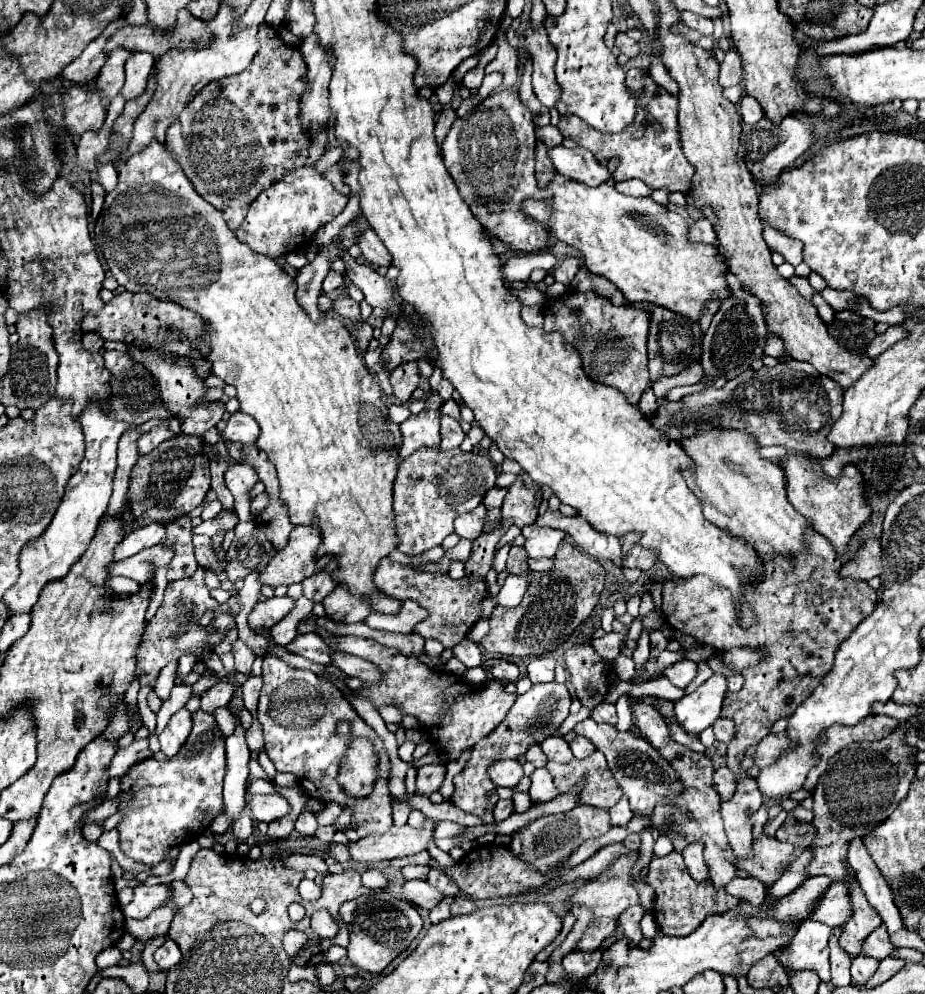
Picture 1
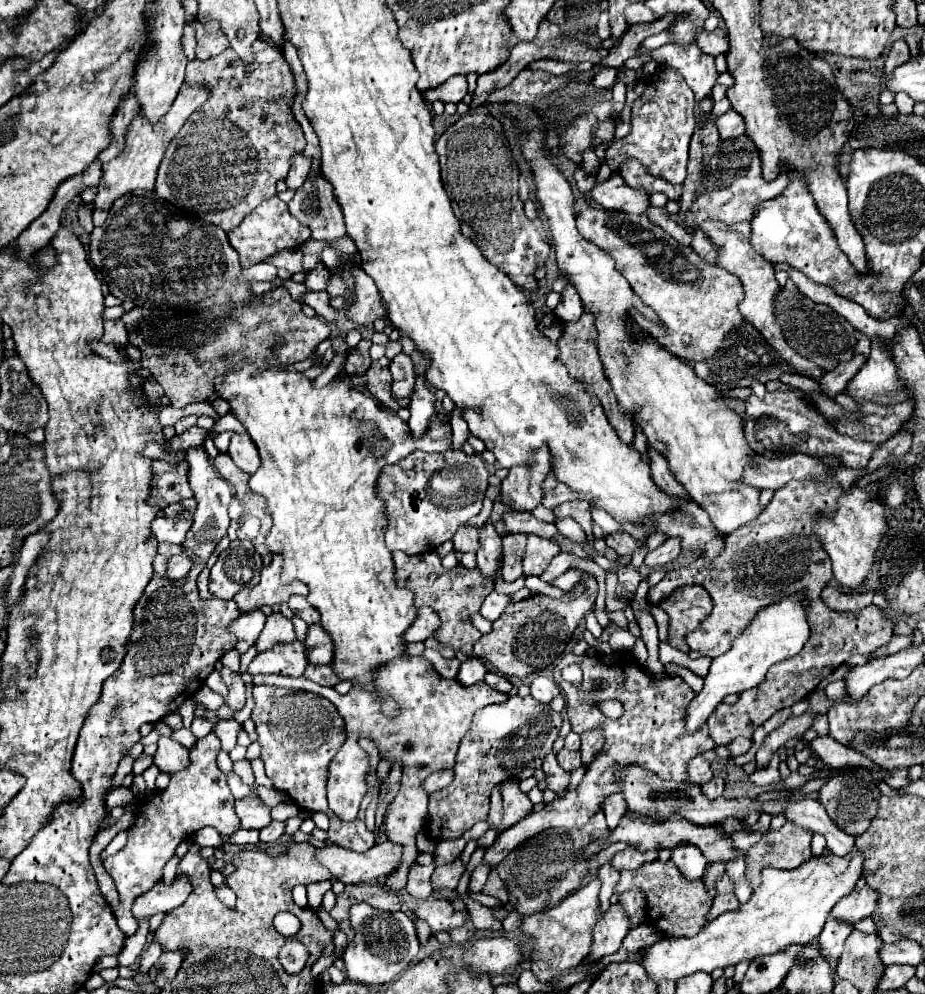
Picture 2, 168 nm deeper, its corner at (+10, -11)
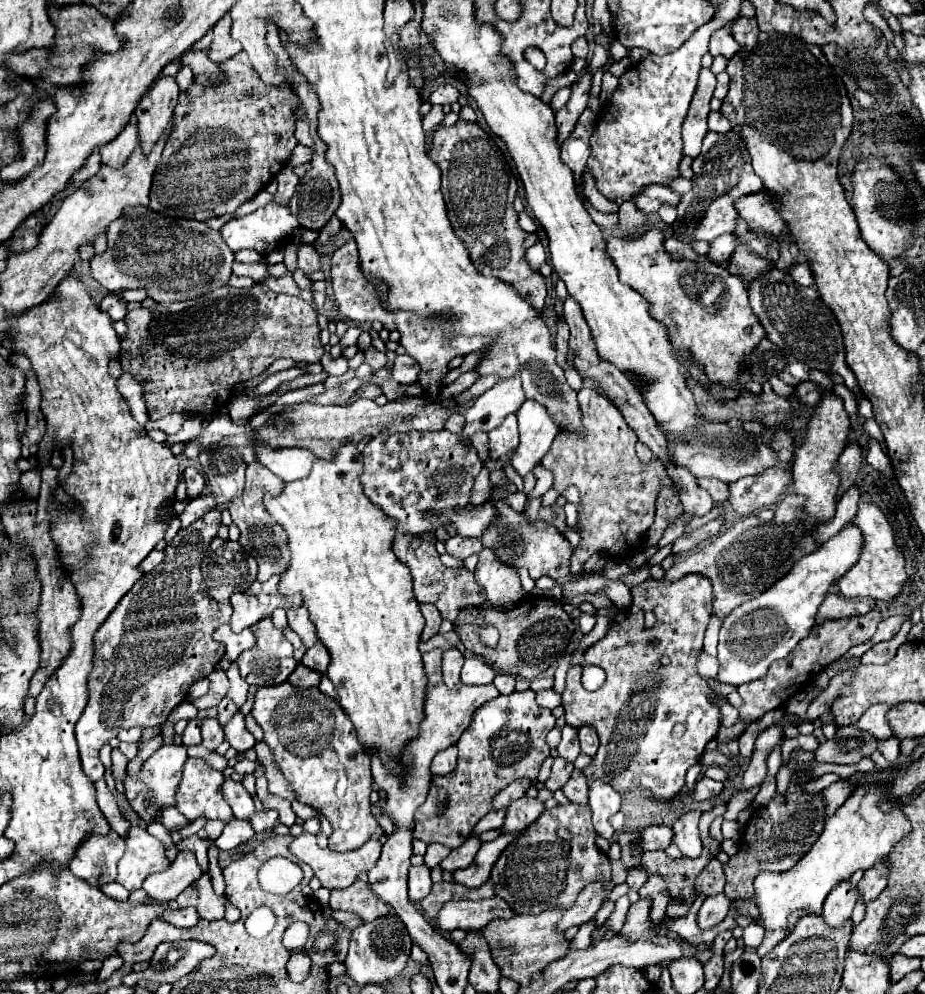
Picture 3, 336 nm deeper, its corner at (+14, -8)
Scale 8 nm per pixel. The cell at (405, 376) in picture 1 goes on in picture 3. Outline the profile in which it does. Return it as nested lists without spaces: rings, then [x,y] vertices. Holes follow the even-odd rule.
[[[397,355],[395,359],[395,369],[393,369],[393,379],[397,383],[417,383],[419,379],[419,373],[421,373],[421,367],[417,365],[417,361],[409,355]]]

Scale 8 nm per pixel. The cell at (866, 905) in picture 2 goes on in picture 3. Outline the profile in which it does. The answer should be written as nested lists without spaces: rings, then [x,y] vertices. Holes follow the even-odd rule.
[[[883,857],[883,861],[877,861],[871,869],[865,871],[861,883],[859,883],[859,897],[869,903],[873,901],[873,897],[877,897],[885,885],[887,885],[887,875],[889,875],[889,863],[885,865],[887,857]]]

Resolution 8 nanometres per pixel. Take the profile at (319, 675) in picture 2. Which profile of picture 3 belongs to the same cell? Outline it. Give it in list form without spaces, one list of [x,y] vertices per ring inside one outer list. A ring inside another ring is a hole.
[[[297,665],[297,669],[289,675],[287,683],[295,685],[295,687],[303,687],[303,689],[309,689],[309,687],[317,687],[321,681],[321,673],[313,673],[311,669],[307,669],[305,665]]]

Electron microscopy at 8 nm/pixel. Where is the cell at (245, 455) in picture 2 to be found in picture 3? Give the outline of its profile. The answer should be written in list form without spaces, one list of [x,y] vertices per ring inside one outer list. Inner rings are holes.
[[[257,445],[255,449],[259,455],[259,463],[271,469],[283,481],[297,481],[307,477],[311,473],[313,463],[317,461],[317,457],[309,449],[301,447],[271,449],[267,445]]]

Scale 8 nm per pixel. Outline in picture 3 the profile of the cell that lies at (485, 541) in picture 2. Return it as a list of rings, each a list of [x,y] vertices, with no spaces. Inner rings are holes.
[[[483,549],[479,557],[481,559],[475,569],[475,581],[487,591],[487,601],[495,609],[513,609],[523,597],[527,597],[517,571],[503,565],[495,557],[493,549]]]

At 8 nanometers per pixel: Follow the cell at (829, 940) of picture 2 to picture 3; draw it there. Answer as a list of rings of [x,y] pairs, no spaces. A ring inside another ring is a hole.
[[[849,879],[841,881],[841,885],[837,885],[837,889],[833,889],[833,893],[829,893],[829,897],[825,899],[825,905],[823,905],[825,921],[833,927],[843,925],[843,921],[851,917],[857,897],[859,897],[857,885],[853,885]]]

